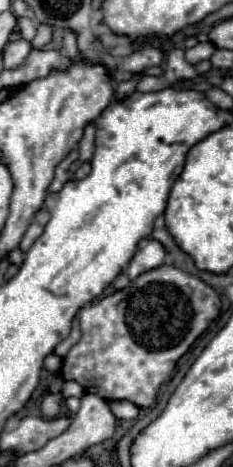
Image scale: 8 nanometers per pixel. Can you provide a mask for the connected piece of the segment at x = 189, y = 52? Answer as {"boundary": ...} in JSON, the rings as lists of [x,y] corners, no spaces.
{"boundary":[[[201,42],[201,44],[185,50],[185,60],[187,60],[189,64],[197,64],[197,62],[201,62],[201,60],[209,60],[213,52],[215,52],[215,46],[213,46],[213,44],[209,44],[209,42],[203,44],[203,42]]]}

